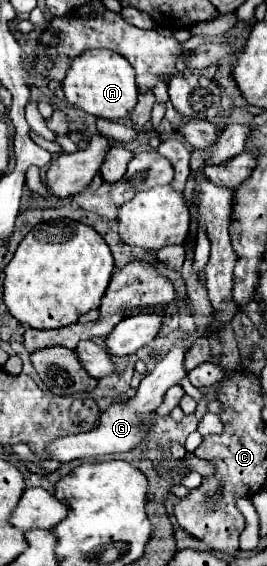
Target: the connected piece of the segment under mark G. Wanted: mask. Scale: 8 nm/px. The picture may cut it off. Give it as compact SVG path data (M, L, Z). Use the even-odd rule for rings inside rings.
M190 325L190 327L180 327L180 335L176 337L172 349L166 353L164 359L160 359L154 367L154 371L146 373L140 381L140 387L138 387L138 393L136 397L132 397L128 403L120 403L120 405L112 405L108 411L102 413L100 417L100 425L94 429L94 431L88 431L88 433L80 433L80 435L66 435L66 437L56 437L52 441L46 443L44 451L48 453L50 459L56 459L60 463L70 463L74 459L94 459L98 455L108 455L108 453L126 453L130 449L134 449L148 425L152 423L152 413L154 409L162 403L164 399L164 393L172 387L172 385L182 385L184 391L191 396L197 403L204 398L204 395L200 390L190 381L188 381L188 371L184 369L184 357L186 357L186 351L188 351L188 345L186 345L186 337L194 335L196 333L196 327Z

